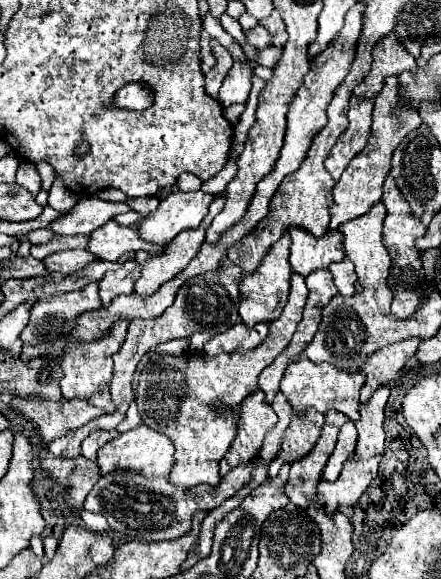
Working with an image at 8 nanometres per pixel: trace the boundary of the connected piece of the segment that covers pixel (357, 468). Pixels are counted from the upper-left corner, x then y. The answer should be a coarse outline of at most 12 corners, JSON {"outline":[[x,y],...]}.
{"outline":[[381,458],[347,460],[335,482],[319,482],[317,496],[333,516],[355,506],[377,476]]}

